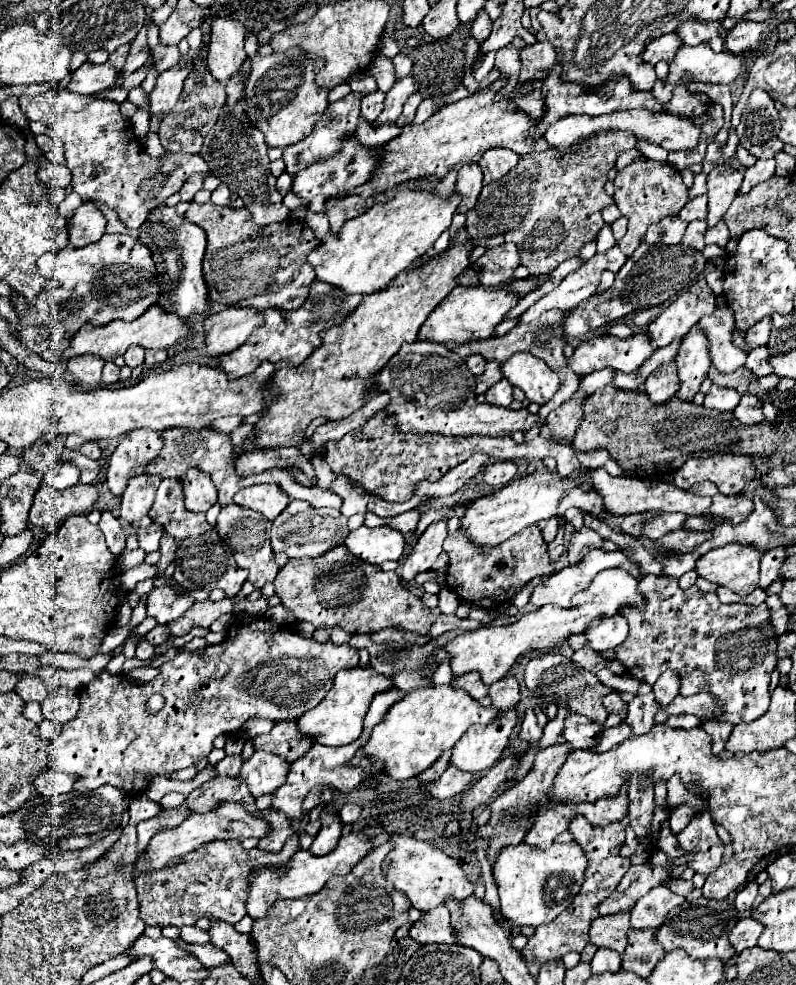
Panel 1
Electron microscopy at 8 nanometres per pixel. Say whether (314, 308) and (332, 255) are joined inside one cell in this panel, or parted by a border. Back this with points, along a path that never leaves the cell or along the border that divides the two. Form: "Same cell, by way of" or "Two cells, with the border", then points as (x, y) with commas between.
Two cells, with the border (316, 280), (322, 281), (323, 283), (328, 283), (333, 287), (339, 288), (340, 290), (346, 292), (347, 295), (359, 294), (363, 296)

